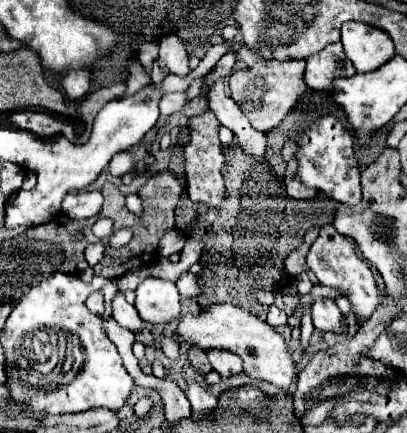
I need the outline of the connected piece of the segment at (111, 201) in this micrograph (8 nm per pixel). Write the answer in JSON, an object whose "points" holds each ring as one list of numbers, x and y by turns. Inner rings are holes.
{"points":[[170,171,156,173,144,185,144,193,140,193,140,197,144,199,144,213,142,215,132,215,126,209,126,205,124,205,124,195,120,193,120,189,116,185,112,185,112,183,106,183,102,187,104,207,102,207,102,211,98,215,100,217,112,217,116,221,114,229,130,229,132,231,132,241,128,245,124,245,122,249,106,247,106,259,102,261,102,267,100,265,94,267,96,275,120,277,120,275,124,275,126,271,130,271,136,265,146,265,146,263,154,261,158,257,158,243,160,243,164,231,174,225,174,207,178,203,180,193,182,193,182,185,180,185,180,181]]}

